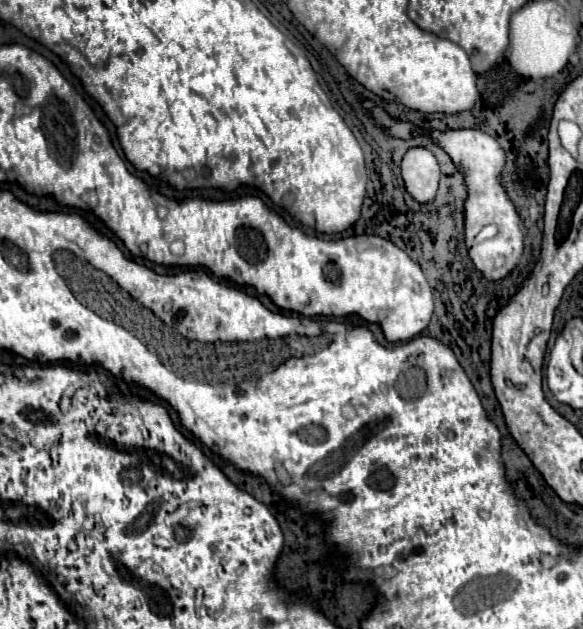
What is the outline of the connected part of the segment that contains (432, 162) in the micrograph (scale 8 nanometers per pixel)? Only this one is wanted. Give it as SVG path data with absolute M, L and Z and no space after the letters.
M411 147L401 163L407 191L417 201L433 201L439 183L439 161L427 147Z

